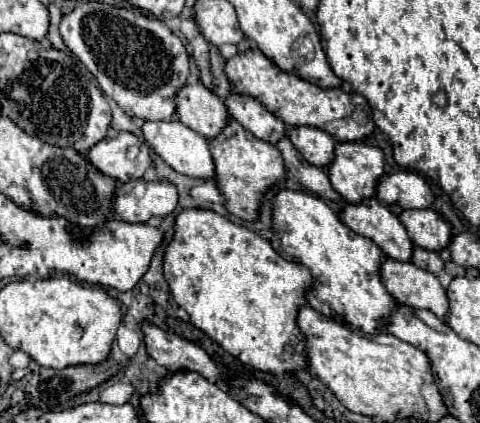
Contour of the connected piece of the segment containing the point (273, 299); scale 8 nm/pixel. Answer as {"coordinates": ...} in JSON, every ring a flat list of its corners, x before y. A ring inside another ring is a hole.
{"coordinates":[[184,210,176,218,176,234,164,254,164,274,176,304,190,314,192,324,204,330,248,368,274,376,284,376,290,370,308,370,304,338,296,318,308,304,306,294,314,286,310,272,298,262,284,260,260,234,238,226,212,210]]}

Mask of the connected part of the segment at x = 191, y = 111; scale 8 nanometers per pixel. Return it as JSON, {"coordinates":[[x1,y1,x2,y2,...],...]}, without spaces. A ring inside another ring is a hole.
{"coordinates":[[198,82,184,86,176,94,176,106,176,118,206,140,220,136,230,122,226,104]]}

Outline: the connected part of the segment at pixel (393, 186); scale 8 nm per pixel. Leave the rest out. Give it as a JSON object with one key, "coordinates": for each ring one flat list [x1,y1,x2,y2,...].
{"coordinates":[[418,172,384,174,378,182,376,196,386,204,398,204,404,210,426,210,434,204,434,194,424,176]]}

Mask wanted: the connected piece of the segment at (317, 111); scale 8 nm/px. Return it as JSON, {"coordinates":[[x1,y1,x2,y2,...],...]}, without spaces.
{"coordinates":[[258,48,238,52,226,62,224,72,236,94,260,100,276,118,280,118,288,126,314,126,328,132,338,142,356,142,366,138,374,130,374,120,370,118,370,106,366,98,344,88,324,90,310,82,304,82,294,74,286,74,278,70]]}

